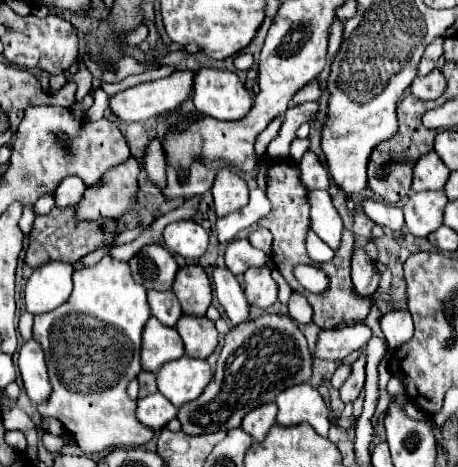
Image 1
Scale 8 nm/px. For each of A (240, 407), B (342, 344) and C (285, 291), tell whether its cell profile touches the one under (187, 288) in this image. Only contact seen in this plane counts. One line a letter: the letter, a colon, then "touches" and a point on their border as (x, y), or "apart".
A: apart
B: apart
C: apart

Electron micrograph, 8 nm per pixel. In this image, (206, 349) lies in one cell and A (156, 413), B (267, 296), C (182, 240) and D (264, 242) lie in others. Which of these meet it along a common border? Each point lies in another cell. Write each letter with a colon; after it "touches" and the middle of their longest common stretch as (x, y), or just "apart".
A: apart
B: apart
C: apart
D: apart

